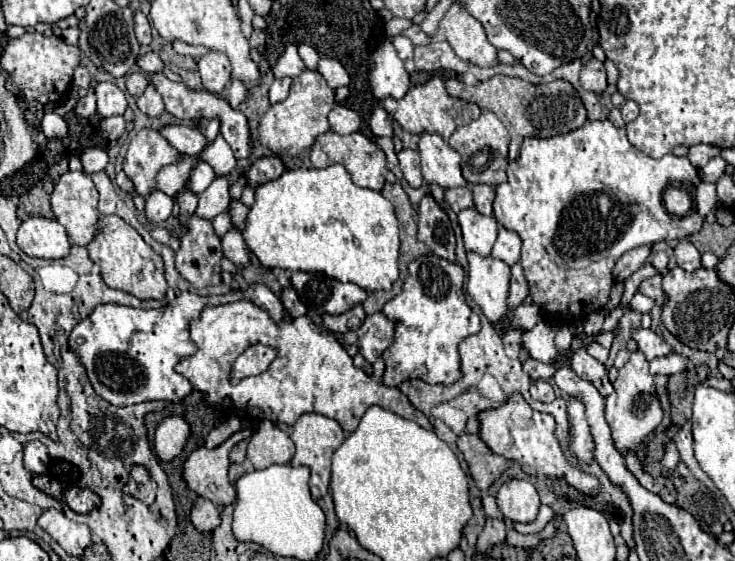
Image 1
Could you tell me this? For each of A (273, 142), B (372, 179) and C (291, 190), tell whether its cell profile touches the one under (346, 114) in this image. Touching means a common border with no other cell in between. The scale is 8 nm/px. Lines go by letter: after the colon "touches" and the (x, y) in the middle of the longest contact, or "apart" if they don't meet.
A: touches (327, 119)
B: touches (343, 134)
C: apart

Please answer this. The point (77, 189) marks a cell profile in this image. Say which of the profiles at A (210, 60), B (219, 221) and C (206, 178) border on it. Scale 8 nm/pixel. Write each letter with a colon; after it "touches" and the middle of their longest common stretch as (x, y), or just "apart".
A: apart
B: apart
C: apart

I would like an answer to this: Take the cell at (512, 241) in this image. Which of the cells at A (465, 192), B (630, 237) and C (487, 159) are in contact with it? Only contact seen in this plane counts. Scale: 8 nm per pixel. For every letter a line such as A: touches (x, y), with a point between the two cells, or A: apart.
A: apart
B: touches (517, 234)
C: apart

